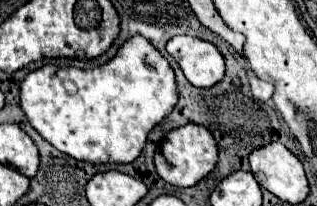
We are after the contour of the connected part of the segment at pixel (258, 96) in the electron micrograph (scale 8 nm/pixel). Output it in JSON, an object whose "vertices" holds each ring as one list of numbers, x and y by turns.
{"vertices":[[251,76,251,92,253,92,253,98,255,100,269,100,271,94,273,94,273,86,257,76]]}

